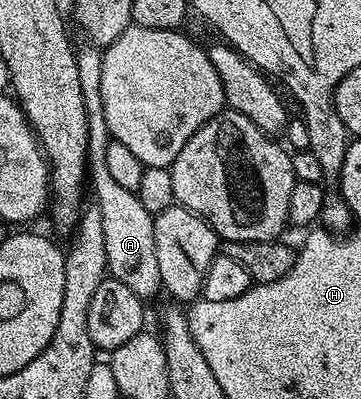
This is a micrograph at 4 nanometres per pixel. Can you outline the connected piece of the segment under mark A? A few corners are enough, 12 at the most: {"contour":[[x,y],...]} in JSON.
{"contour":[[76,50],[91,193],[107,271],[135,297],[163,288],[155,216],[111,178],[102,52]]}

